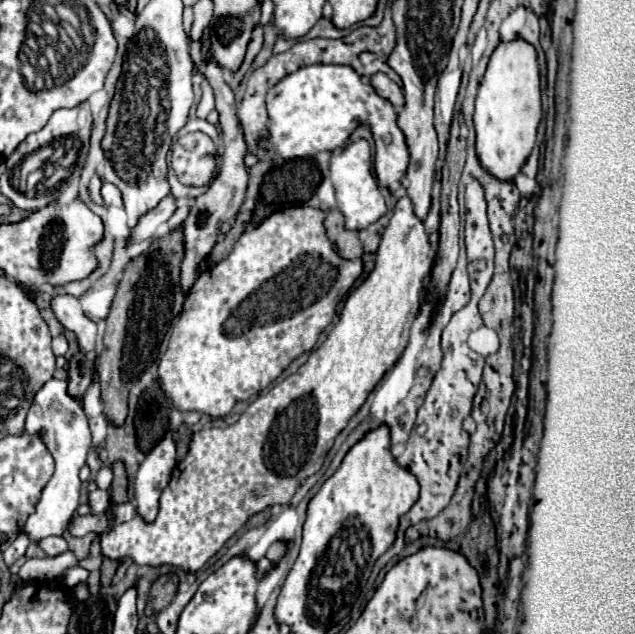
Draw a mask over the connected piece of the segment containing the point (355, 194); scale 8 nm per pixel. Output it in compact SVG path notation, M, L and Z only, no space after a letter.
M356 141L356 143L348 145L346 149L338 151L336 155L332 153L329 178L336 191L338 209L342 211L342 215L346 219L346 225L344 225L346 229L362 231L368 225L376 223L386 213L384 197L380 195L376 179L372 175L372 153L370 153L370 145L366 141Z

